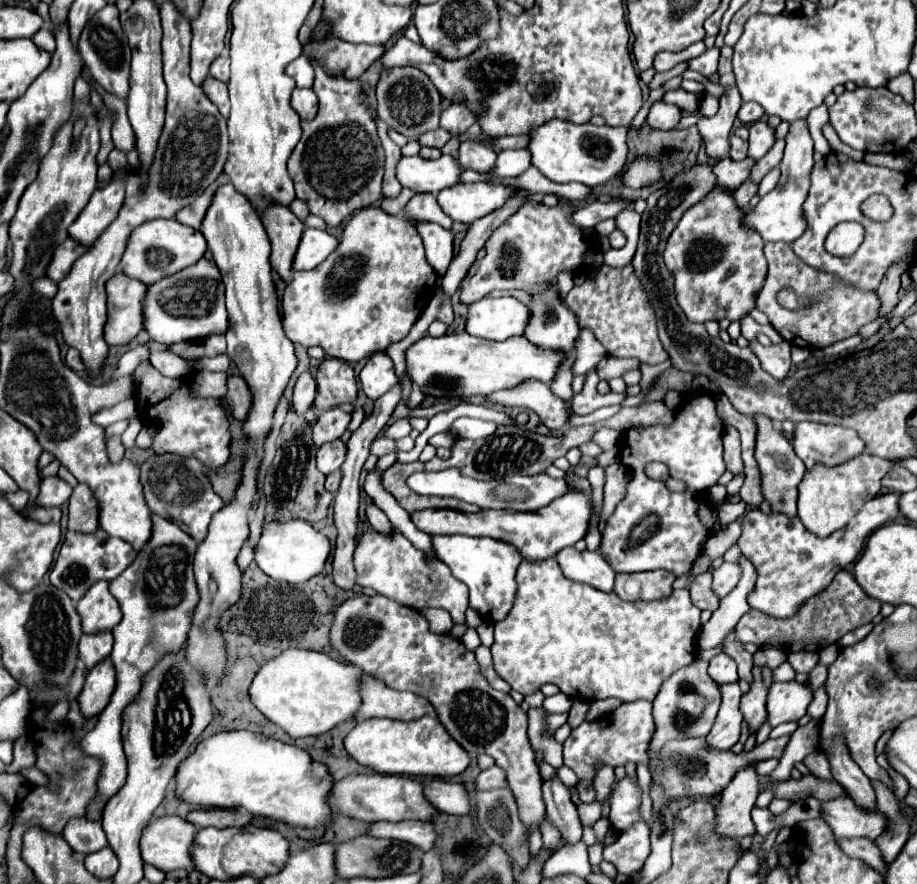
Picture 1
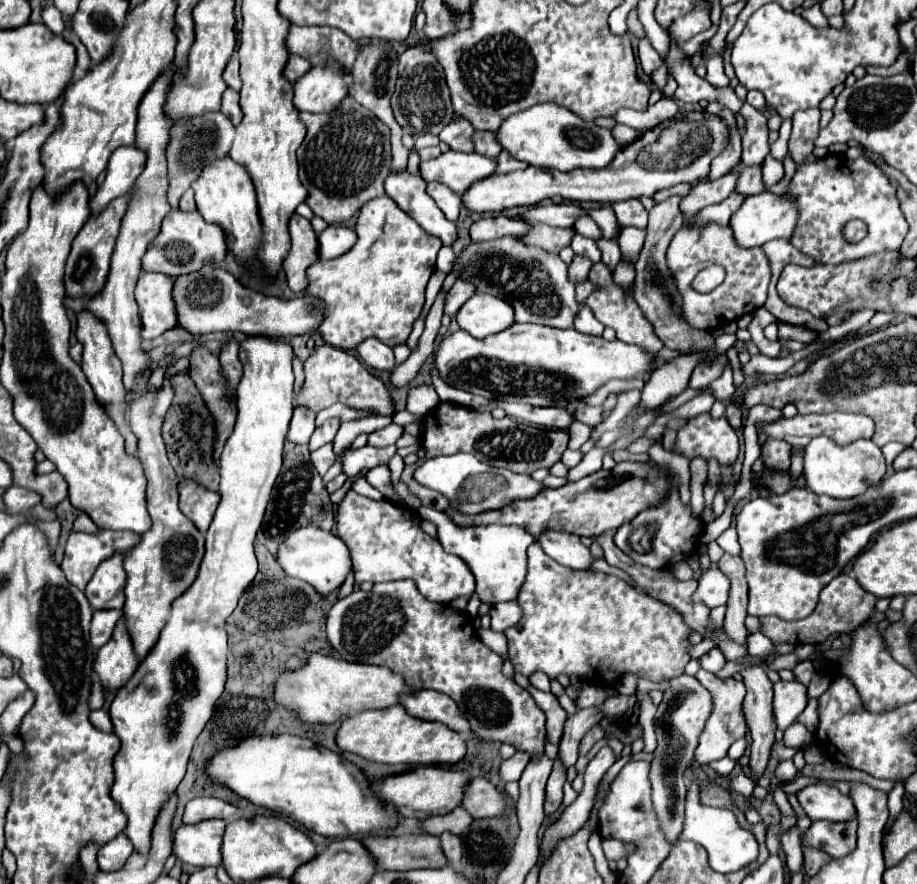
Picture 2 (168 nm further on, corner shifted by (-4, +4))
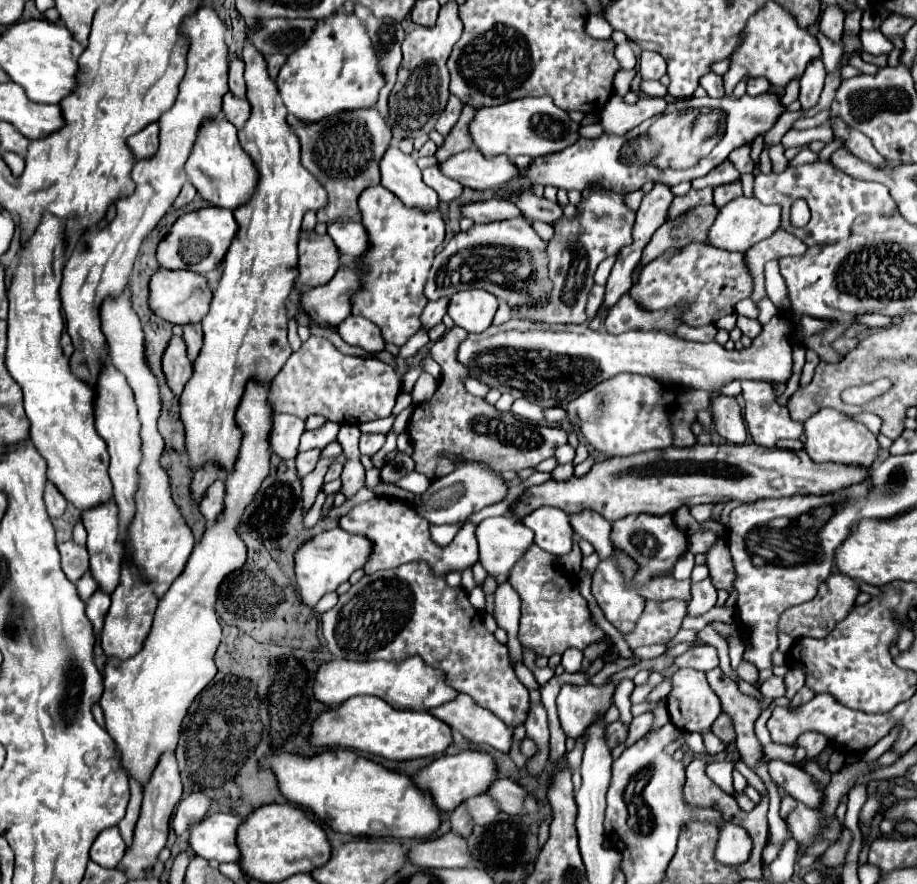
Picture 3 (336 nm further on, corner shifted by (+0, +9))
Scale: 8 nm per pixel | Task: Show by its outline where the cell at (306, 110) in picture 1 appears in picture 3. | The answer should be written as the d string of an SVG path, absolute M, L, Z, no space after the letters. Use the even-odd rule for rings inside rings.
M336 12L316 24L310 38L282 66L276 86L288 112L302 122L318 122L336 112L374 108L386 84L380 56L356 14Z

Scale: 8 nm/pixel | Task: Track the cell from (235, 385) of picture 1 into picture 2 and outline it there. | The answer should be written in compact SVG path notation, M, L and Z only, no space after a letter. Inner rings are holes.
M196 347L190 357L190 377L198 385L210 413L216 421L216 443L214 459L218 461L220 451L230 437L236 423L236 395L230 391L226 377L222 373L220 361L206 347Z

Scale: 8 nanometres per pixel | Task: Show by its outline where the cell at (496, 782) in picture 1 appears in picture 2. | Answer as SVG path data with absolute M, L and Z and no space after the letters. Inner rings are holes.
M522 751L514 753L510 759L504 759L502 765L500 765L500 779L504 783L518 781L520 775L522 775L522 771L524 771L524 767L528 765L528 761L530 761L530 757L526 753L522 753Z

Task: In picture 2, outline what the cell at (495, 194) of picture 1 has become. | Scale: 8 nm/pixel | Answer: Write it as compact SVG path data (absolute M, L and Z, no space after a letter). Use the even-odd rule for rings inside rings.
M684 117L672 119L672 121L664 121L662 125L658 125L652 131L646 131L640 139L636 139L634 143L626 145L622 151L618 151L614 163L610 163L610 167L602 169L602 171L570 171L566 175L562 175L562 171L550 171L550 169L540 169L540 167L528 167L524 171L514 171L514 173L506 173L506 175L490 175L486 179L476 181L468 191L464 191L462 195L462 205L472 211L472 213L498 213L498 211L506 211L512 207L530 207L530 205L538 205L542 199L546 197L554 197L560 195L564 199L570 201L596 201L596 203L614 203L614 201L626 201L626 199L634 199L640 195L652 197L656 191L664 189L664 187L672 187L676 183L692 183L692 181L700 181L704 177L708 177L710 171L710 161L714 159L714 155L718 155L718 151L722 151L722 147L726 145L726 135L728 135L728 127L726 121L720 117L708 117L704 121L704 127L708 131L708 147L704 147L704 151L700 153L700 157L696 157L694 161L690 161L686 167L678 167L678 169L668 169L668 171L660 171L660 169L646 169L638 163L638 155L642 153L642 149L650 143L654 143L660 133L668 127L674 127L676 123L686 121Z

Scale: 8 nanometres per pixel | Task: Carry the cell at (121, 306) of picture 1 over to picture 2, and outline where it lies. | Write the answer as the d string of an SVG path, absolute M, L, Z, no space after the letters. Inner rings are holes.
M140 273L134 293L142 317L142 339L154 339L176 327L172 283L174 279L162 273Z

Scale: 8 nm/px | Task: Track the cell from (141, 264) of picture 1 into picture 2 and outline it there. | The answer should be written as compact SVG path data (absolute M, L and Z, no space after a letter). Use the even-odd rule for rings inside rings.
M172 209L164 217L160 233L154 237L154 241L148 245L142 257L142 271L156 271L168 277L180 277L180 275L198 271L206 263L222 261L226 251L228 251L226 235L224 231L220 231L218 225L206 223L202 215L198 215L196 211L184 213L180 209Z

